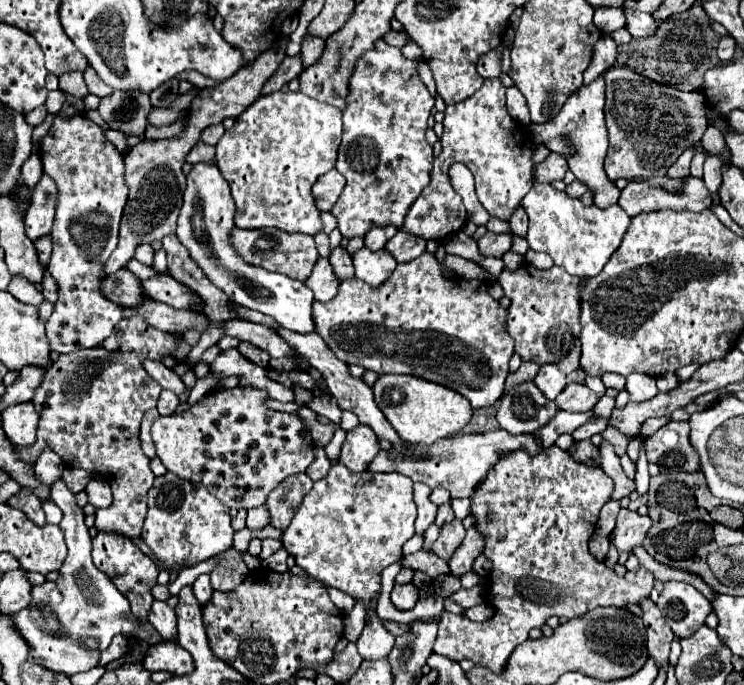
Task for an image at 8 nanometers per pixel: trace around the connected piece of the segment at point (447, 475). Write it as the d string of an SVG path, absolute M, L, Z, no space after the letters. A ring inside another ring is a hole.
M557 411L557 415L537 429L537 433L523 433L523 435L509 435L503 429L497 431L485 431L485 433L473 433L473 435L453 435L445 437L441 441L435 441L433 445L409 445L409 443L397 443L391 447L391 451L381 451L369 463L371 473L401 473L413 481L421 481L429 485L431 489L443 487L451 493L451 497L471 497L473 489L485 479L485 473L501 459L499 453L511 453L513 449L525 449L527 453L541 453L541 449L547 449L555 443L555 439L563 433L573 433L577 427L589 423L593 419L593 411L587 413L573 413L573 411Z

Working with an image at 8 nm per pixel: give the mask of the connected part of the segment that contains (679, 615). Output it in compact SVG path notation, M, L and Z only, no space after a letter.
M679 581L665 583L657 607L671 631L681 639L693 635L701 625L705 625L707 615L713 611L711 603L695 587Z

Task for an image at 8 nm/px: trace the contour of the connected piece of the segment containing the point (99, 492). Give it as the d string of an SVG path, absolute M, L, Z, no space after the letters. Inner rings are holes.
M93 477L88 482L85 490L87 491L88 501L97 509L106 508L112 504L113 495L109 483L101 477Z

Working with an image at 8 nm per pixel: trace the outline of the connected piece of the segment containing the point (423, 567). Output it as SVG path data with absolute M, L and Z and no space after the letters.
M417 551L413 555L405 555L403 557L403 567L411 567L415 571L423 571L427 573L431 579L443 575L443 573L449 573L449 567L445 561L441 561L435 553L431 551Z

